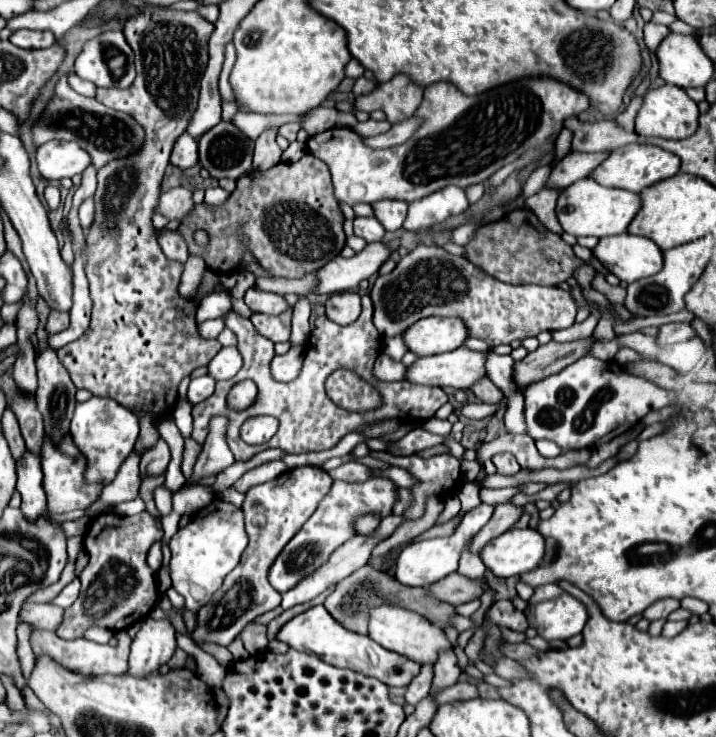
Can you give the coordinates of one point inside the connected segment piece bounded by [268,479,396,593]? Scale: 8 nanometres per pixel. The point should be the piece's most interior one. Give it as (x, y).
(331, 525)

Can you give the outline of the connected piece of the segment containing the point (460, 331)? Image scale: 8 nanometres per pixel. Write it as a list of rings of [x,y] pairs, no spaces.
[[[426,317],[406,329],[402,337],[406,341],[406,347],[422,357],[462,347],[464,341],[470,337],[470,331],[466,331],[466,323],[462,323],[462,319]]]

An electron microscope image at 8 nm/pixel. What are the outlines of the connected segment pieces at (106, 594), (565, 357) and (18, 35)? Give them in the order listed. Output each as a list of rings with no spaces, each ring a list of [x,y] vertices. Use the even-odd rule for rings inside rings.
[[[148,511],[132,517],[100,513],[84,537],[84,549],[90,563],[80,575],[80,595],[74,605],[64,611],[64,619],[56,629],[56,635],[62,639],[76,639],[82,637],[90,625],[122,631],[146,617],[158,601],[156,573],[148,567],[146,553],[156,541],[162,539],[162,535],[164,531],[160,519],[152,517]]]
[[[582,339],[574,343],[546,343],[540,345],[534,353],[528,353],[522,361],[514,363],[514,383],[526,387],[534,381],[542,381],[548,375],[562,371],[566,365],[584,357],[594,339]]]
[[[18,29],[12,33],[10,41],[22,49],[44,49],[56,43],[50,31],[34,31],[34,29]]]

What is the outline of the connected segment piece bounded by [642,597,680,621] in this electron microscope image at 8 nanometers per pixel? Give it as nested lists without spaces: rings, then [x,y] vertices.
[[[660,599],[656,603],[652,603],[642,615],[650,621],[656,621],[656,619],[662,619],[662,617],[668,617],[672,611],[676,611],[680,607],[680,601],[678,599]]]

